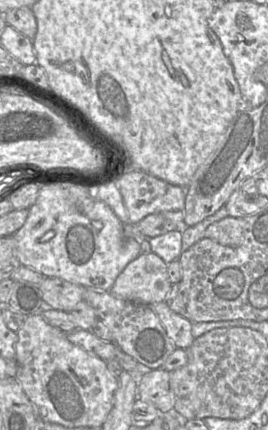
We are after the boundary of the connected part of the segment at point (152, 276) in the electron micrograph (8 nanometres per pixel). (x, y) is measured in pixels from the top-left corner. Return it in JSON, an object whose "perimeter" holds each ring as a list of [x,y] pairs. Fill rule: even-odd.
{"perimeter":[[[141,253],[116,278],[110,292],[145,305],[165,301],[172,283],[167,264],[156,253]]]}

